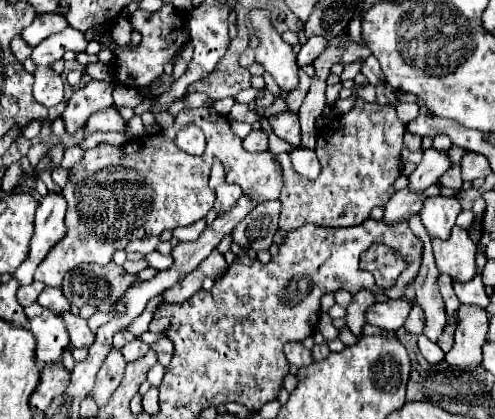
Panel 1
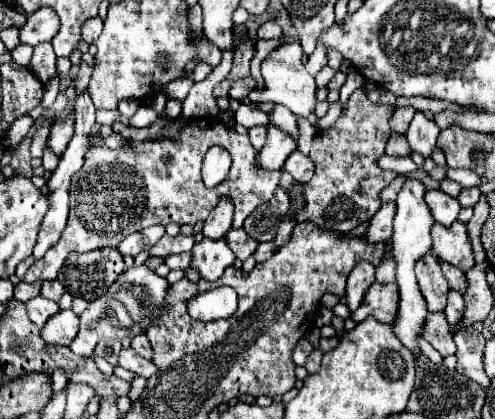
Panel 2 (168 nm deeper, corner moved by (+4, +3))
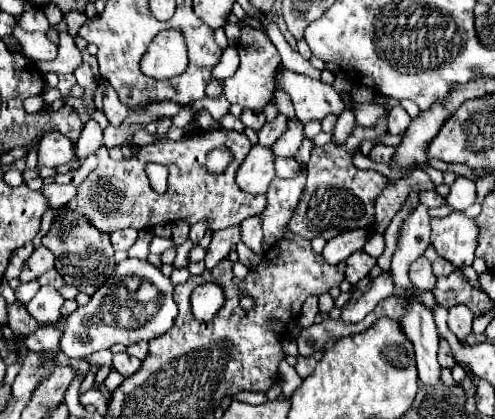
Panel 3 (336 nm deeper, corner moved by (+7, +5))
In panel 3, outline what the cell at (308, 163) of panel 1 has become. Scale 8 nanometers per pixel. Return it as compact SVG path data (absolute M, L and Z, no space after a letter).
M277 157L275 171L277 171L277 177L289 179L289 177L295 177L299 173L299 163L293 157Z

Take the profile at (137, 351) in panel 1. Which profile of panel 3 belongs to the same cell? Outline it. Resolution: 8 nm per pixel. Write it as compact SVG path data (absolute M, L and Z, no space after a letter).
M115 353L113 355L113 367L123 375L123 377L131 377L133 373L137 373L137 369L141 367L141 361L137 357L131 357L127 353Z

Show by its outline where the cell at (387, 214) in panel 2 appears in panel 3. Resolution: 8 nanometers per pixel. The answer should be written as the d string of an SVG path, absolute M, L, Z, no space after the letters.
M355 229L355 231L349 231L349 233L341 233L337 237L333 237L331 241L327 241L325 249L323 249L323 257L327 263L335 265L339 261L345 261L351 253L363 249L367 237L371 233L367 229Z

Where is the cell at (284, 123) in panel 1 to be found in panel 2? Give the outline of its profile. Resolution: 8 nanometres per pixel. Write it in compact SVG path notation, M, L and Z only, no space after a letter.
M272 123L268 125L268 137L262 147L262 151L256 155L256 167L262 171L278 171L282 169L284 159L296 149L296 143L292 137L276 129Z

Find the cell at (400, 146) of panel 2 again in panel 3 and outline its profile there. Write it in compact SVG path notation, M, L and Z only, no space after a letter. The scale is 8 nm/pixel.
M377 143L377 145L371 149L369 159L373 159L373 161L381 161L381 163L391 163L393 153L395 153L395 147L389 147L389 145Z

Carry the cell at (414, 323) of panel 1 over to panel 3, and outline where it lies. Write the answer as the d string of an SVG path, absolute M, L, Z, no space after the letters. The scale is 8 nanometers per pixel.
M443 337L439 339L439 363L441 363L441 367L453 367L455 365L455 359L451 355L451 349L449 349L449 343Z

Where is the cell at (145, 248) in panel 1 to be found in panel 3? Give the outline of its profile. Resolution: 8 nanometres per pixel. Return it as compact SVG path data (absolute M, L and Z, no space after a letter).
M125 229L125 231L115 231L111 233L111 243L115 251L129 251L129 247L137 241L139 231L137 229Z

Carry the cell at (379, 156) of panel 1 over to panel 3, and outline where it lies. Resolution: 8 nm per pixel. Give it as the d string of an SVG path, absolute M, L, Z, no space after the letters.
M379 117L377 125L373 125L373 127L363 127L363 125L355 123L351 135L341 145L337 145L335 141L329 141L323 147L313 147L311 159L307 163L307 169L309 169L307 185L301 193L301 201L299 201L291 221L289 221L291 233L305 237L305 239L315 239L315 237L331 239L345 231L371 227L375 197L387 187L389 179L371 169L367 169L367 171L357 169L353 163L353 155L359 151L363 141L377 143L385 135L387 135L387 119Z

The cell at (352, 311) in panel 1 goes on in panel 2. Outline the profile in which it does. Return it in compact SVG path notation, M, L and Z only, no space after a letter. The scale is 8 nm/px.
M360 261L350 271L350 275L348 275L348 289L346 289L346 303L348 303L350 311L356 311L356 307L360 305L360 301L364 297L364 293L374 283L374 269L376 267L372 263Z

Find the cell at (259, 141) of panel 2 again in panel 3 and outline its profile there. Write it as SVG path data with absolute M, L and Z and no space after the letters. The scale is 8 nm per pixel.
M279 115L279 117L275 117L273 121L265 123L265 125L257 131L259 143L265 145L265 147L271 147L271 145L275 143L275 139L285 131L285 121L287 121L285 115Z

